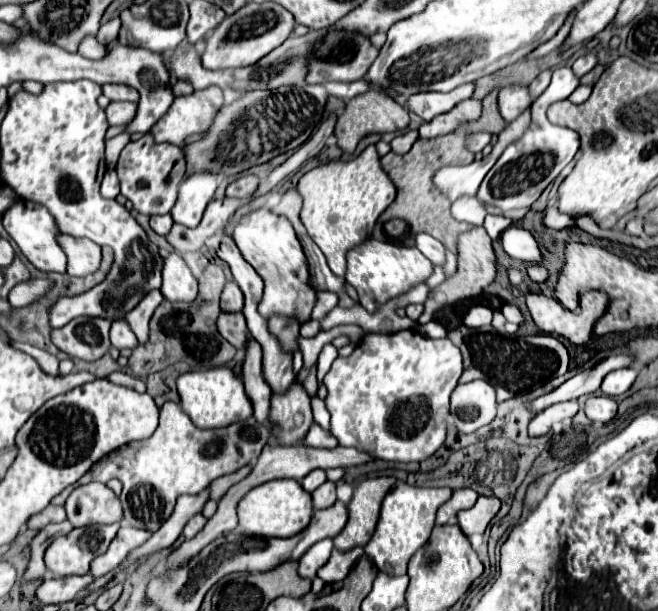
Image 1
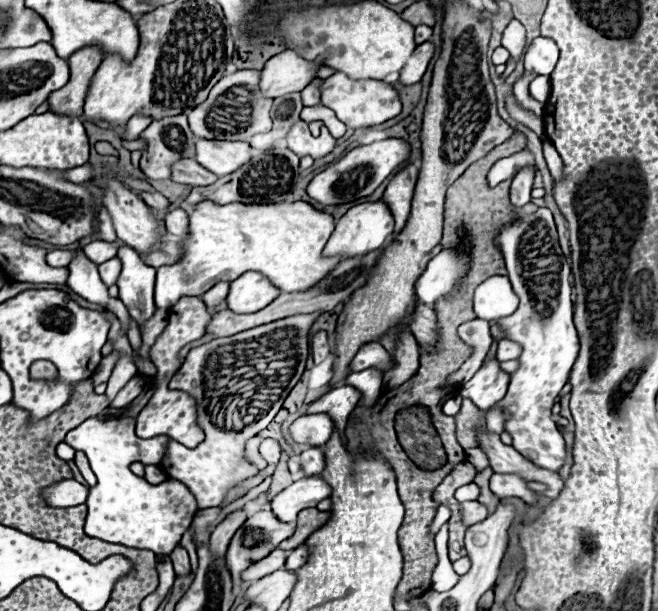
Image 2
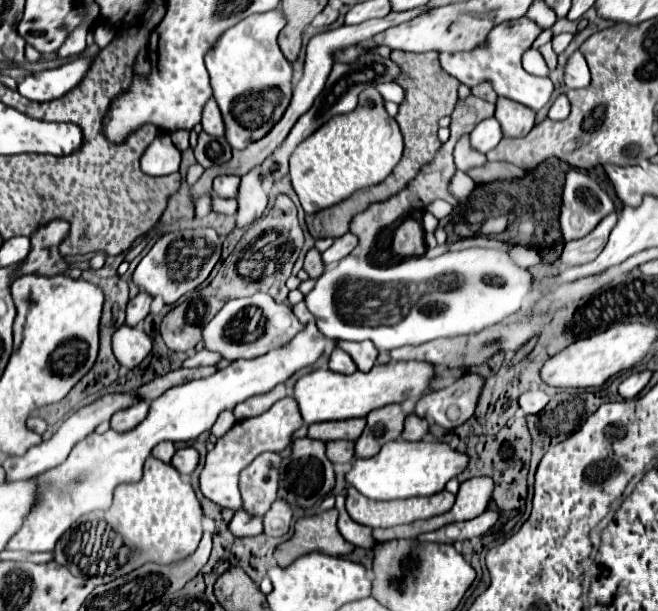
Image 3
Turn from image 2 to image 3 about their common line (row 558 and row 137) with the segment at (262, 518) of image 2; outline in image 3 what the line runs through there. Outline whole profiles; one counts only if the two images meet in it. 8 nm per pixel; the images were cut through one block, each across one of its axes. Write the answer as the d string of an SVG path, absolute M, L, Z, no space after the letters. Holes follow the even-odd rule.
M278 8L264 14L252 14L248 20L242 20L226 30L216 46L206 54L206 68L210 72L212 90L224 116L226 140L232 148L242 150L250 142L262 138L282 118L290 104L294 88L292 66L276 42L284 24L286 20ZM266 90L276 90L276 116L272 112L274 100L264 98Z

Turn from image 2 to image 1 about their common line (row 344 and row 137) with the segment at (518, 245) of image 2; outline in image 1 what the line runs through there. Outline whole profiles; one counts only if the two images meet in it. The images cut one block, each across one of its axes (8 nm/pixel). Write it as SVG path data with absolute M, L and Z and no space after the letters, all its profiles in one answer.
M556 68L552 74L552 82L546 92L532 104L532 122L524 136L510 144L504 154L498 158L496 166L486 174L484 182L478 188L476 198L488 206L496 206L502 212L512 212L518 208L532 206L544 188L554 182L554 178L568 166L580 146L580 138L574 130L554 126L546 118L546 110L550 104L558 100L566 100L578 86L578 78L572 74L572 68Z

